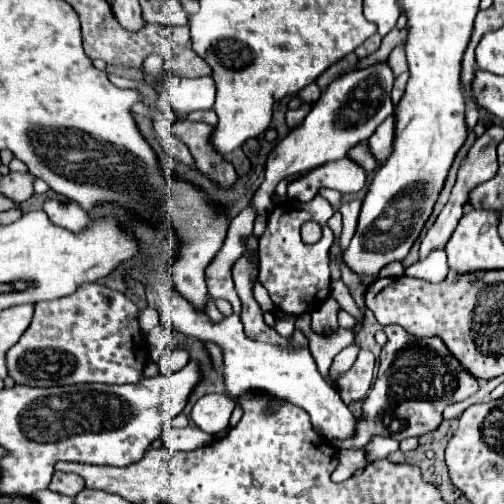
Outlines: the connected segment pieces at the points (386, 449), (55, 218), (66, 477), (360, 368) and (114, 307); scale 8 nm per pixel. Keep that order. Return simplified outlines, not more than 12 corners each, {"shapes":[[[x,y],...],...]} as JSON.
{"shapes":[[[374,437],[362,447],[368,463],[398,451],[398,441]],[[46,201],[50,221],[72,233],[88,227],[90,215],[74,203]],[[56,471],[50,489],[78,495],[84,487],[82,477]],[[362,349],[354,365],[336,377],[346,405],[366,397],[374,355]],[[98,283],[34,305],[16,385],[138,383],[138,307]]]}

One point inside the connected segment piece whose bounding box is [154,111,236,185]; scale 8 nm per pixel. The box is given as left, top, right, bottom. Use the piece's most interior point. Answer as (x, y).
(196, 136)

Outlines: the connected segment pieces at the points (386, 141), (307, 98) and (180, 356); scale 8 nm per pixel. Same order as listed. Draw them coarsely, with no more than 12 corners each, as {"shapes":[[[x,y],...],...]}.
{"shapes":[[[394,115],[368,139],[368,151],[378,165],[394,151]],[[316,83],[298,93],[302,103],[318,101],[322,91]],[[166,349],[158,361],[162,375],[188,363],[184,349]]]}

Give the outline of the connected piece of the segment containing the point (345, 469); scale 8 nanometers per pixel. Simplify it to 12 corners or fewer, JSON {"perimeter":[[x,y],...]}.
{"perimeter":[[340,449],[332,481],[346,481],[366,467],[358,449]]}

